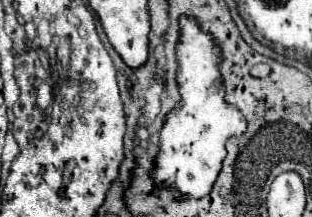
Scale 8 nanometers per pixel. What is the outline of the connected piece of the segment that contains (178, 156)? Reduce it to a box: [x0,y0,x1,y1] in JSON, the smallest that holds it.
[153,17,247,197]

